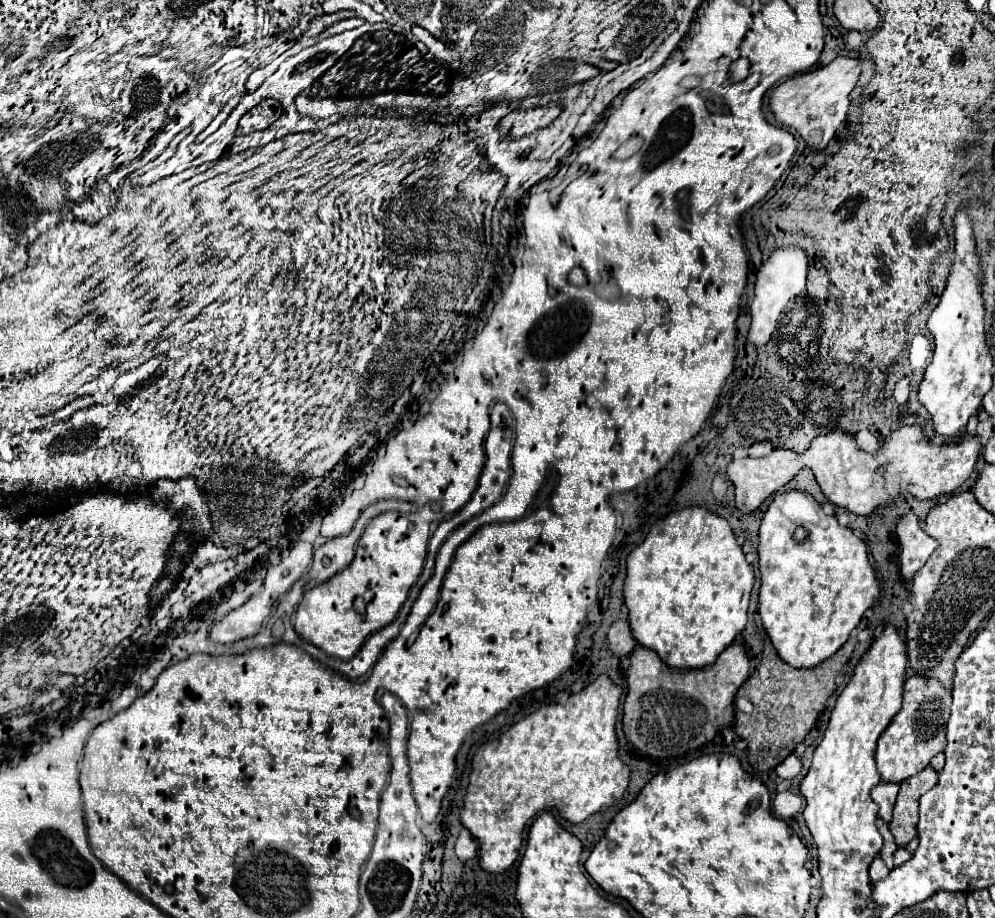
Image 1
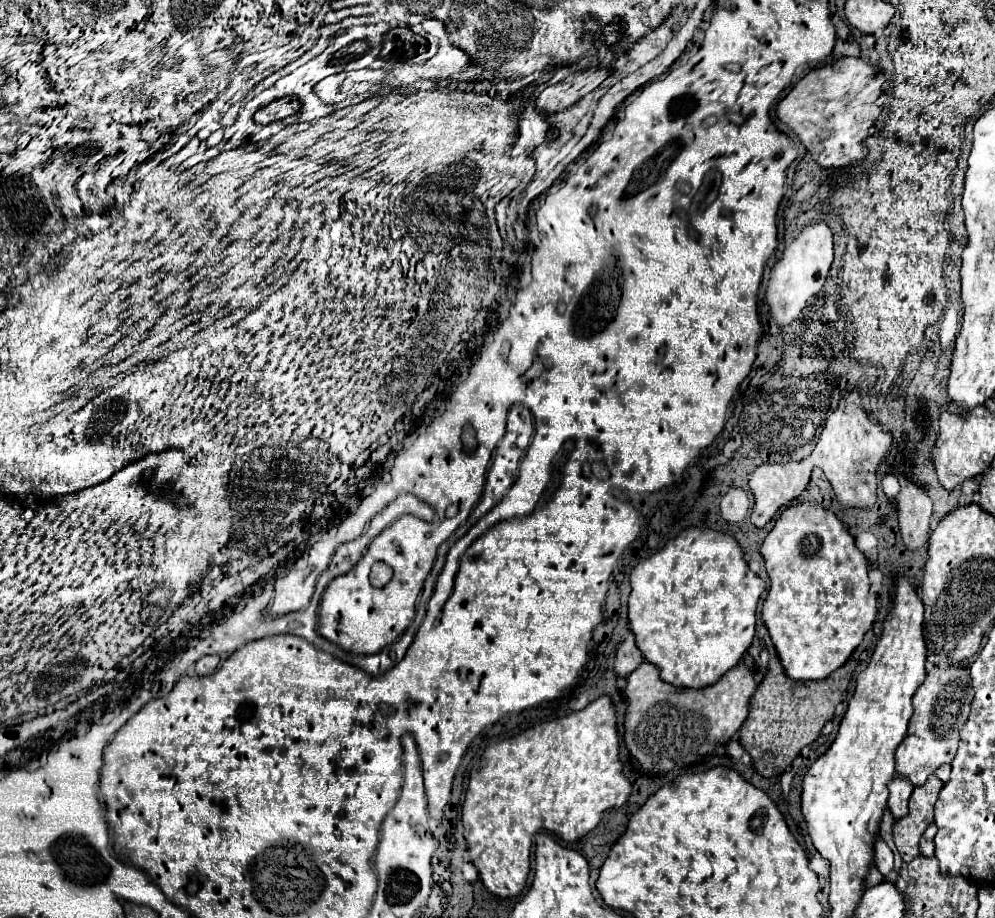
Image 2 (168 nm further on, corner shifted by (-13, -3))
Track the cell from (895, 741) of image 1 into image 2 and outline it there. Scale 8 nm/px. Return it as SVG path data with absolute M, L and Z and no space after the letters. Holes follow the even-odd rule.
M931 668L925 682L917 688L913 696L913 716L909 720L909 730L895 752L895 770L899 776L911 780L913 786L923 784L941 764L951 764L959 730L969 716L969 706L973 700L971 676L965 668Z

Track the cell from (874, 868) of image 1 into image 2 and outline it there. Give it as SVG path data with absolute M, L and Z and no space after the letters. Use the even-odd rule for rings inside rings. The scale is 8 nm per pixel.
M883 840L875 842L875 866L883 876L889 876L893 872L893 852Z

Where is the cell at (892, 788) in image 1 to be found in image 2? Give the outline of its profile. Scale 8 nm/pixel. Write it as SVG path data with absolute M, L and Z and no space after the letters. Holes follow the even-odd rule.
M895 776L889 784L889 810L891 814L899 820L903 816L909 814L909 798L911 798L911 792L913 792L913 784L909 780L905 780L903 776Z

